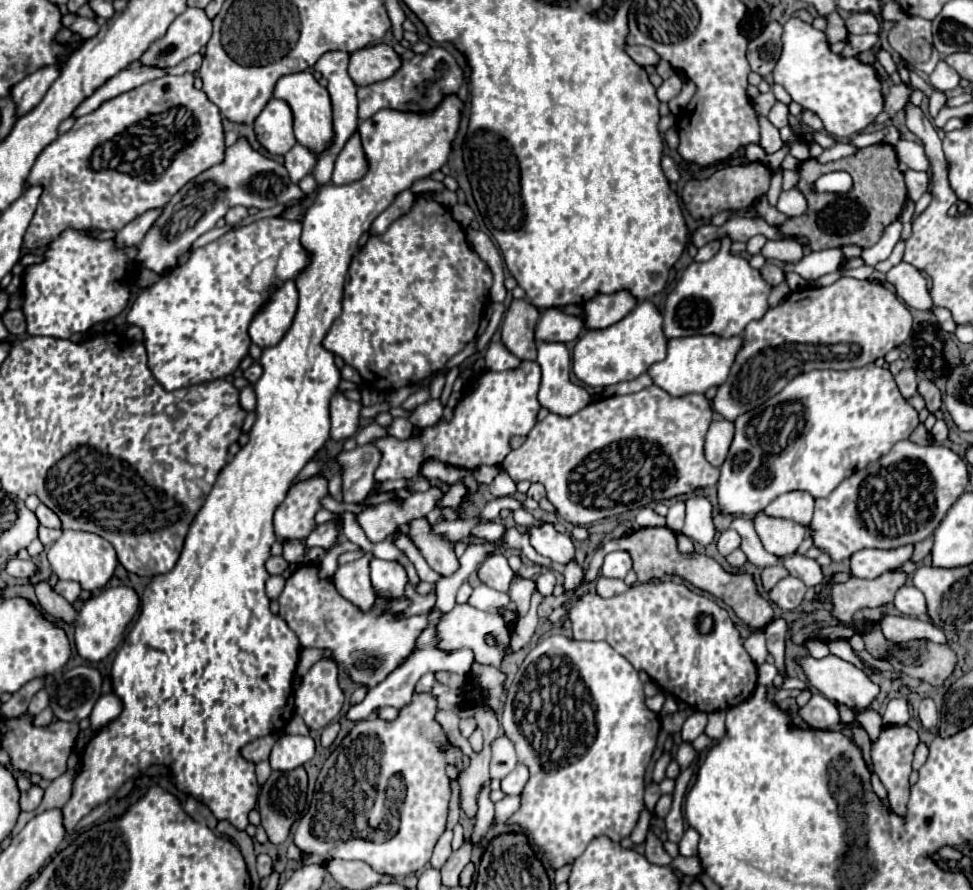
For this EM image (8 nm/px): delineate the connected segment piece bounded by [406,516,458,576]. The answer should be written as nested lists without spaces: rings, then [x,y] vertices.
[[[422,516],[414,518],[408,524],[408,538],[426,558],[428,566],[442,576],[450,576],[458,568],[458,558],[454,554],[454,544],[432,532],[432,524]]]

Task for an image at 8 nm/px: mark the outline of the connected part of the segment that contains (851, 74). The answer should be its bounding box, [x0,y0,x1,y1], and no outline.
[774,18,882,140]

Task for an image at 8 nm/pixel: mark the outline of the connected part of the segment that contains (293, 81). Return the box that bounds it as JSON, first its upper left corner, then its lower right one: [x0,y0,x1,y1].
[274,72,334,156]

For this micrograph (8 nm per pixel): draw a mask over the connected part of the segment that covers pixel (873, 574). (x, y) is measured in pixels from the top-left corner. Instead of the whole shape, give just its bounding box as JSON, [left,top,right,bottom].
[850,546,914,578]

